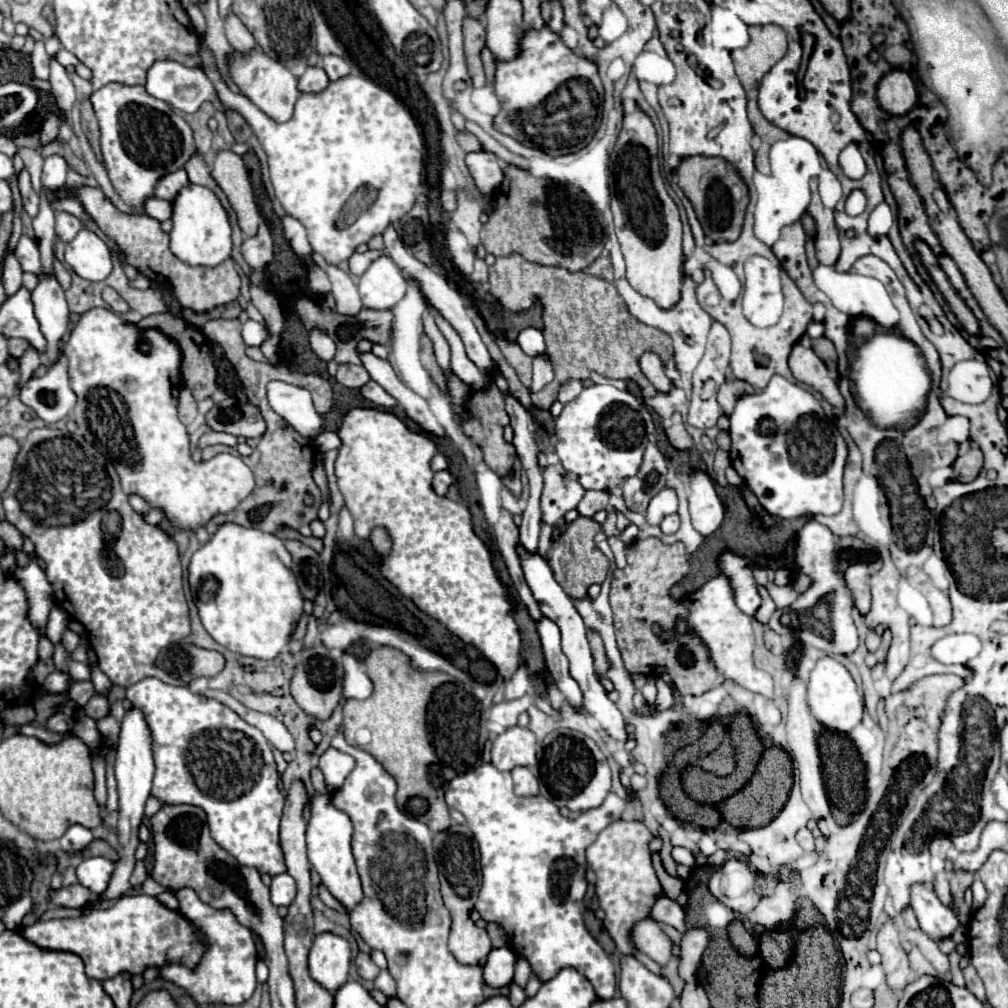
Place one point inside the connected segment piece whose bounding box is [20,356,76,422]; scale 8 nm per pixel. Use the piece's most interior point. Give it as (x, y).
(51, 397)

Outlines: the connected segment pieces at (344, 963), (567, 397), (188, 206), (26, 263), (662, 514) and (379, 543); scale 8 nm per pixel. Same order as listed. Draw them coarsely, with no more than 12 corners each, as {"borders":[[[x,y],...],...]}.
{"borders":[[[314,938],[310,976],[330,994],[348,982],[350,944]],[[568,380],[560,386],[562,404],[574,400],[582,392],[580,380]],[[188,184],[174,202],[170,250],[190,266],[230,258],[216,194]],[[20,236],[16,258],[24,272],[40,274],[36,240]],[[672,488],[660,490],[648,504],[644,516],[658,526],[678,508]],[[382,528],[370,532],[370,542],[382,558],[392,550],[390,534]]]}

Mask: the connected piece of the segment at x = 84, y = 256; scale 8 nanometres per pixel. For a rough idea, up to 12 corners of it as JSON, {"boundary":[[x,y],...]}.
{"boundary":[[88,228],[66,244],[64,256],[80,278],[112,272],[106,242]]}

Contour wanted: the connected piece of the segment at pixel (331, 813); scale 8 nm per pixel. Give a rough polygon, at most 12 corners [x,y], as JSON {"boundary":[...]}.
{"boundary":[[312,794],[308,860],[348,910],[362,900],[348,814]]}

